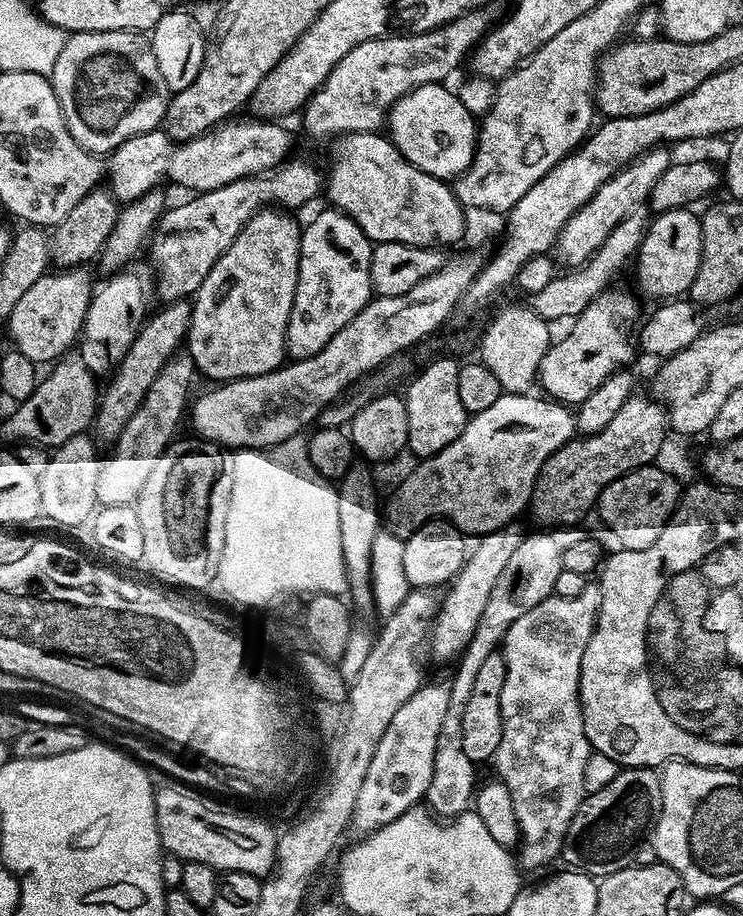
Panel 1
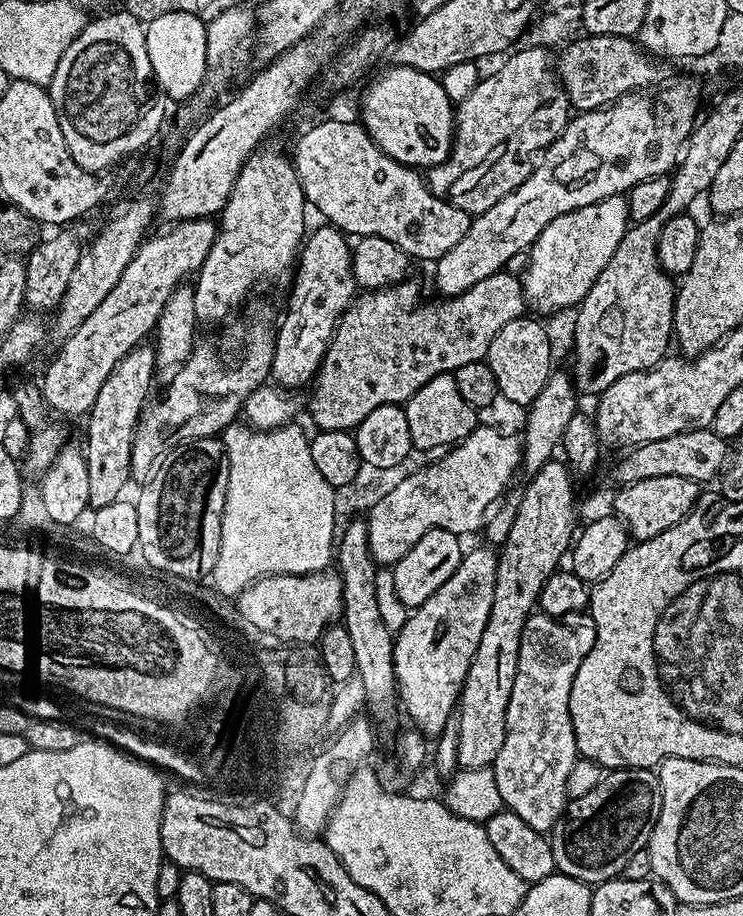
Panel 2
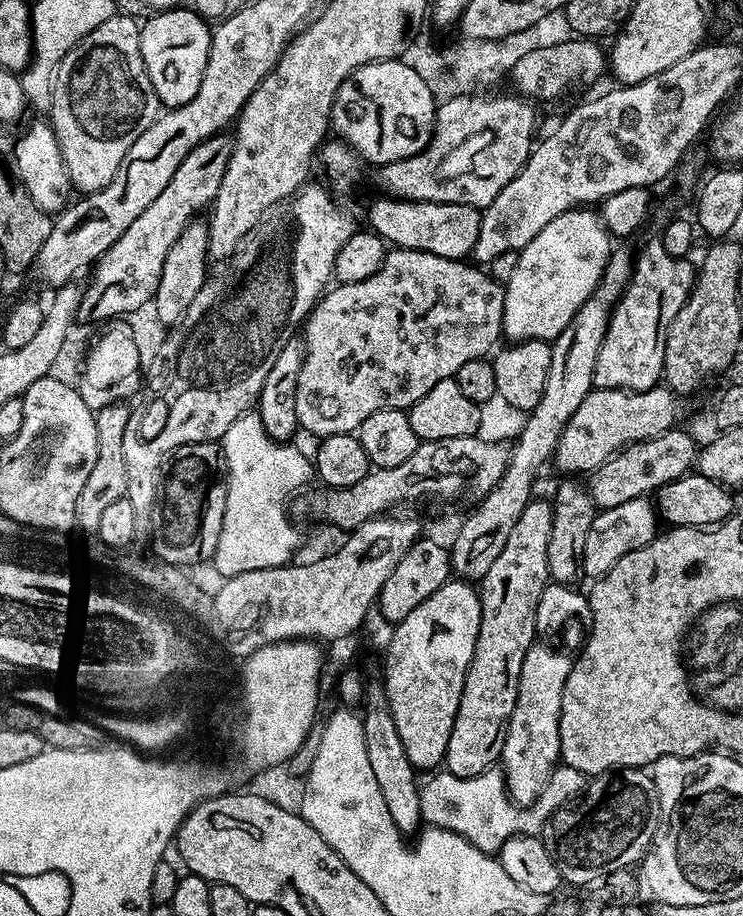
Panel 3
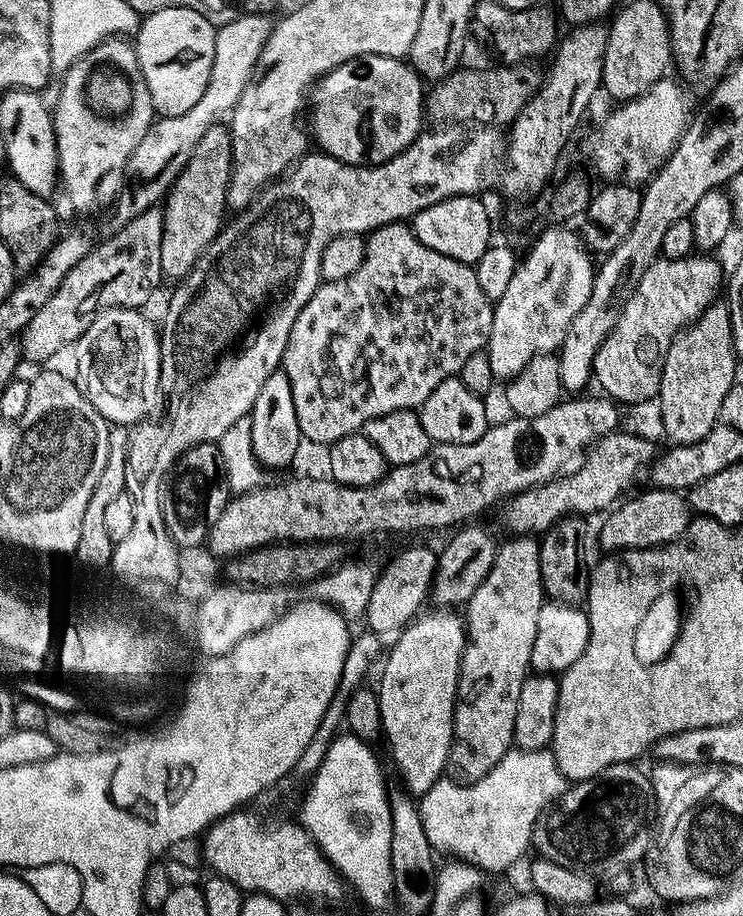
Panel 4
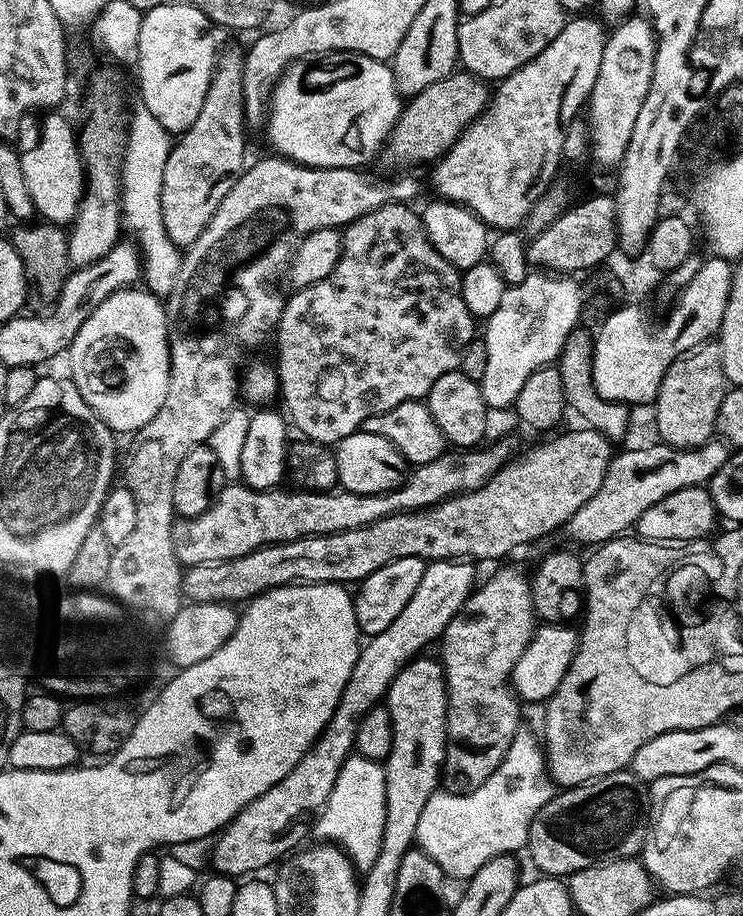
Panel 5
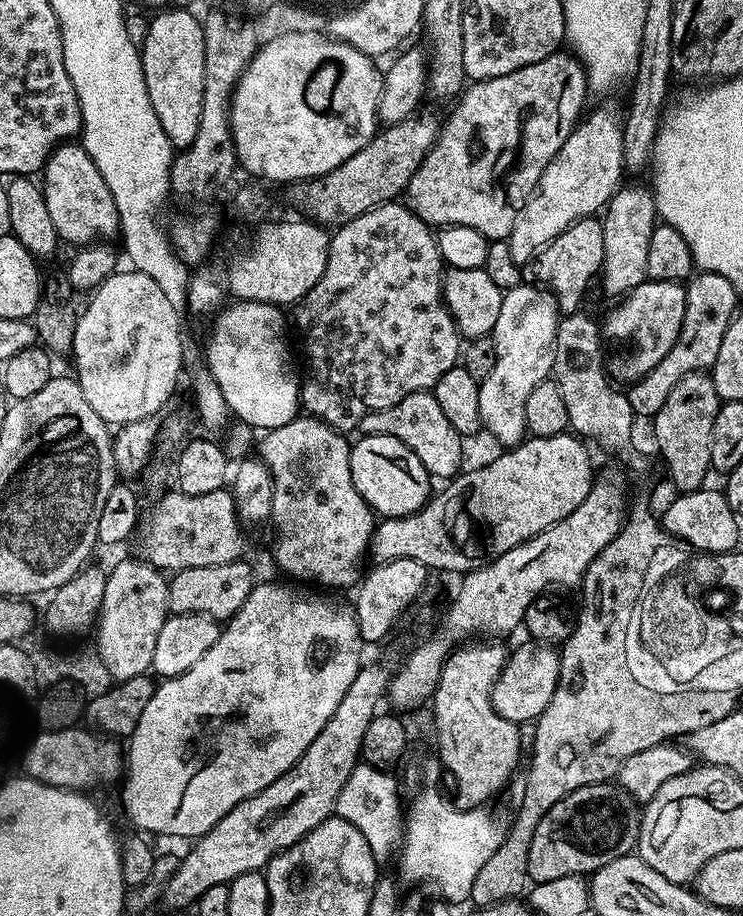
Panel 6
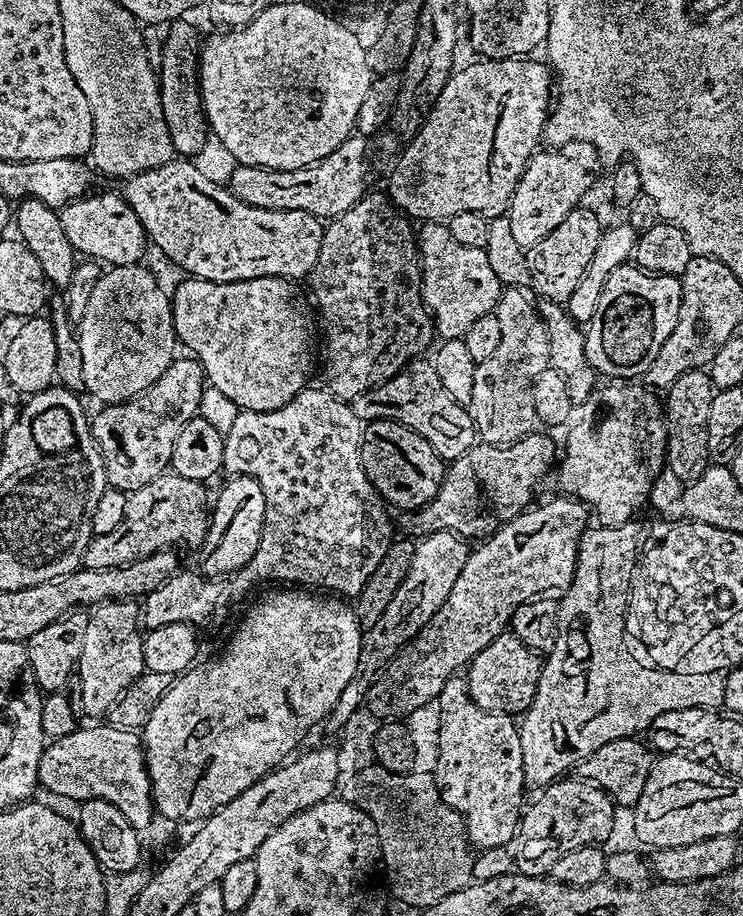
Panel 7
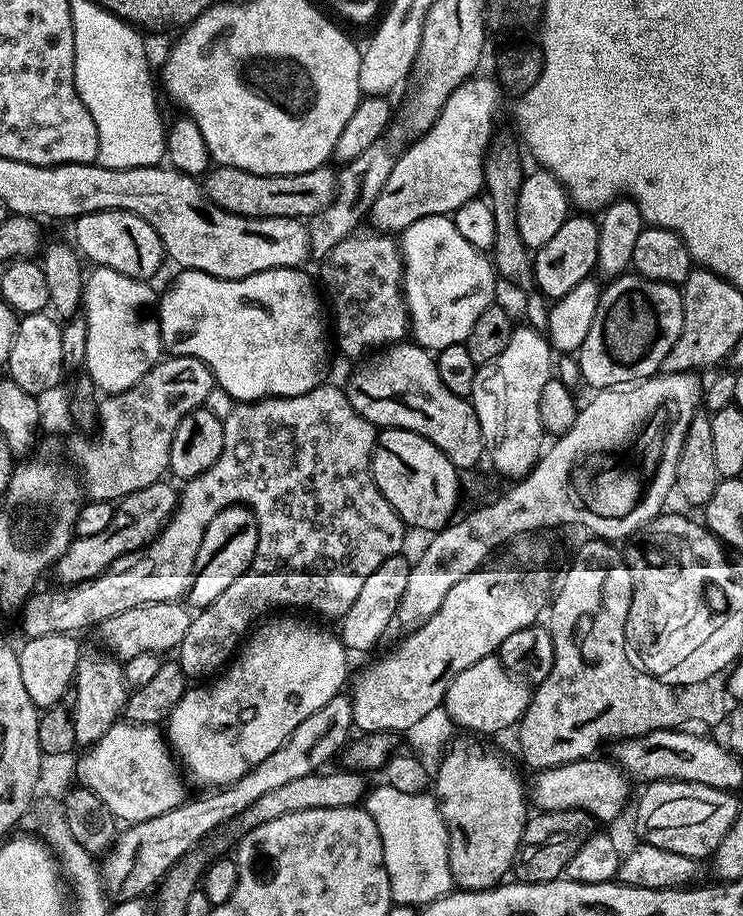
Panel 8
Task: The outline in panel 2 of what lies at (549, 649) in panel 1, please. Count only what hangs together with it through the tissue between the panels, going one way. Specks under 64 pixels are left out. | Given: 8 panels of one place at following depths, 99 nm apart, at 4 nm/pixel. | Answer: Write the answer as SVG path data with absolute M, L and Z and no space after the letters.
M533 614L524 623L504 741L490 765L501 805L543 834L551 833L569 801L567 779L578 759L570 722L570 686L590 647L589 637L576 636L575 630L564 623L568 622L547 614Z

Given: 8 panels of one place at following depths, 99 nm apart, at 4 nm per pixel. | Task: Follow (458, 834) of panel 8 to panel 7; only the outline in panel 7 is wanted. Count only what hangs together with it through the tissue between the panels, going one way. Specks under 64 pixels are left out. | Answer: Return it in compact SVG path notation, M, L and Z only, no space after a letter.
M460 678L446 682L438 697L438 707L441 733L434 773L436 789L442 802L464 819L464 830L473 849L503 849L517 835L526 804L519 727L511 715L486 712L473 703L465 681Z

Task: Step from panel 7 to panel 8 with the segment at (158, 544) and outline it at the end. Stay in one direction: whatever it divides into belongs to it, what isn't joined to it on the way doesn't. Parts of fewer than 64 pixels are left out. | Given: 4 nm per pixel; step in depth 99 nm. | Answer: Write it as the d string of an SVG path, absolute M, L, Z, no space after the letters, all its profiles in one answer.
M161 482L144 489L142 496L143 499L148 499L148 504L152 509L142 509L129 524L122 525L117 532L112 530L107 534L81 535L79 538L73 539L64 557L54 565L54 572L60 575L59 583L61 585L87 584L88 581L94 580L98 576L103 576L117 560L127 557L133 550L147 549L148 545L160 535L164 525L171 520L172 513L176 510L178 503L177 489L172 489L167 482Z

